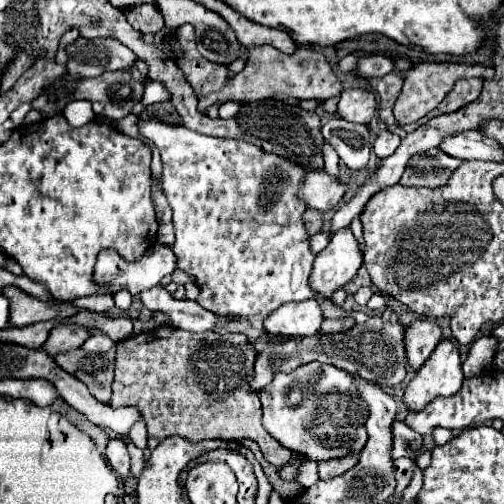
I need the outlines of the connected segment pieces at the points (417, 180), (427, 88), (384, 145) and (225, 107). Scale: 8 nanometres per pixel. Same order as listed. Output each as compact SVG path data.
M435 149L433 157L423 155L423 167L407 165L399 183L401 185L417 185L417 187L439 187L449 179L451 171L455 167L459 167L459 163L461 161Z
M417 63L411 65L405 71L397 71L403 77L403 89L399 93L399 99L393 107L393 115L397 123L413 123L419 121L423 115L427 115L435 105L441 103L441 99L453 89L457 79L465 77L479 77L479 79L493 79L495 69L485 67L485 65L463 65L463 63Z
M381 131L381 133L377 135L375 143L373 143L373 151L375 151L377 157L385 159L385 157L389 157L391 153L395 153L395 149L399 147L399 141L401 141L401 139L399 139L395 133L391 133L391 131Z
M239 101L223 103L223 105L219 107L219 117L221 117L221 119L229 119L229 117L235 117L235 115L239 113L239 109L241 109L241 103L239 103Z

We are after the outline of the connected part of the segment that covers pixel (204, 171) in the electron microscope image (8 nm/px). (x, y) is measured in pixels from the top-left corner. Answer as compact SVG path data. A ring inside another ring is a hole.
M159 119L137 123L139 133L149 139L161 153L163 161L163 193L173 209L177 267L195 277L201 289L197 303L221 317L235 315L239 321L221 325L217 333L243 333L251 341L261 337L263 319L277 307L289 301L315 299L321 303L325 319L355 319L355 323L369 321L365 311L345 311L333 305L327 297L315 293L309 285L315 255L309 249L309 235L303 227L305 203L297 199L297 189L305 169L279 155L265 153L255 145L233 139L217 139L187 129L185 125L167 125Z

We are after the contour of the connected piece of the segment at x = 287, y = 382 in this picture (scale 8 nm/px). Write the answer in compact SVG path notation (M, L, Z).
M313 361L291 373L277 373L277 377L261 391L261 405L267 433L283 447L311 461L345 457L361 451L367 443L363 427L367 407L357 397L349 373L333 365Z

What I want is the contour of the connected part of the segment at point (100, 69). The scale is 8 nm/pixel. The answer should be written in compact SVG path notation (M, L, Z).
M79 37L75 43L65 47L69 57L67 73L77 79L93 79L105 71L131 69L137 55L115 39L85 39Z

